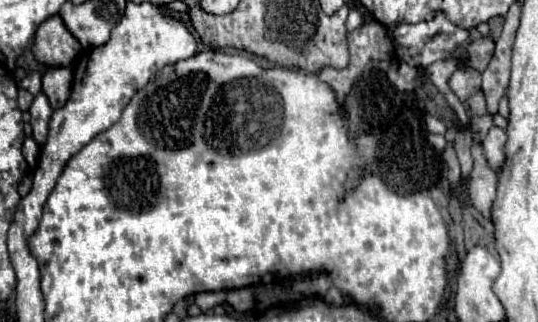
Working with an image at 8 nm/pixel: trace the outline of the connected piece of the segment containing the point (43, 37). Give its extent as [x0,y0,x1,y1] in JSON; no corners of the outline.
[34,16,82,68]

